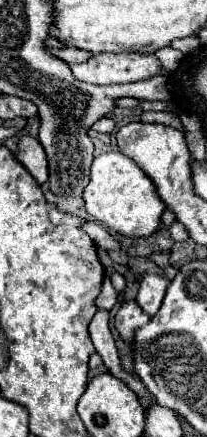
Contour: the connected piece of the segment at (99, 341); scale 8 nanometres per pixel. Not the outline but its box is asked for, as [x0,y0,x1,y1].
[89,311,153,407]

